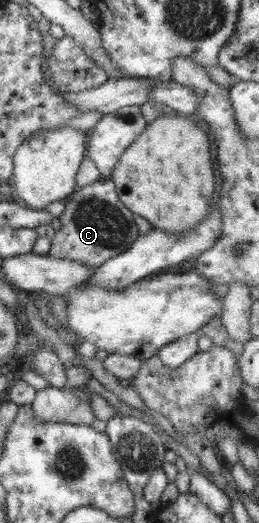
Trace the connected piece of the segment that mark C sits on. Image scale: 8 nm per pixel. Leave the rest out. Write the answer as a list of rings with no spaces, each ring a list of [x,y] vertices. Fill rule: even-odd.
[[[101,177],[90,185],[76,187],[73,193],[66,197],[64,205],[65,210],[58,218],[61,228],[55,231],[50,240],[47,257],[71,259],[95,269],[115,255],[125,252],[125,249],[137,240],[138,232],[133,213],[121,204],[114,183],[109,178]]]

